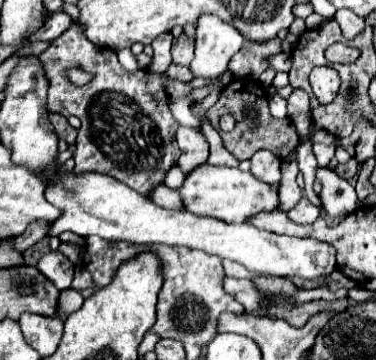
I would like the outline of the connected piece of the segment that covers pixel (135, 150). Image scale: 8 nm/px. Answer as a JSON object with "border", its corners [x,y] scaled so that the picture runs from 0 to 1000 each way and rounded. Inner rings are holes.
{"border":[[[186,72],[165,100],[133,117],[133,128],[101,156],[117,189],[117,211],[128,217],[128,311],[154,311],[165,322],[202,322],[218,339],[218,356],[202,383],[202,422],[197,422],[197,478],[223,483],[223,478],[271,478],[314,506],[346,517],[351,528],[372,533],[378,544],[399,550],[404,528],[426,511],[436,511],[441,478],[463,461],[468,439],[479,433],[479,417],[468,406],[468,361],[473,339],[463,333],[452,311],[452,267],[441,256],[452,217],[441,206],[410,206],[399,194],[362,194],[362,200],[335,200],[303,139],[255,139],[234,111],[223,111],[223,94],[213,94],[213,72]],[[181,183],[213,183],[250,206],[250,222],[234,239],[202,244],[191,228],[181,228],[176,194]]]}

